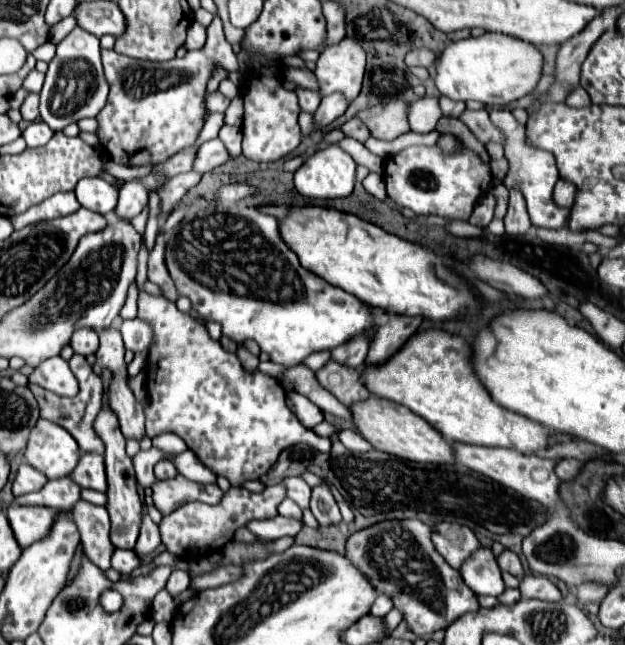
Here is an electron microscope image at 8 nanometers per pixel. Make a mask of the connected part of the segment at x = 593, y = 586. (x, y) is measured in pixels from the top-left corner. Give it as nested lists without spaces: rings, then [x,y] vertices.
[[[583,583],[577,587],[577,601],[581,607],[585,607],[587,603],[601,603],[605,595],[607,595],[605,587],[597,583]]]

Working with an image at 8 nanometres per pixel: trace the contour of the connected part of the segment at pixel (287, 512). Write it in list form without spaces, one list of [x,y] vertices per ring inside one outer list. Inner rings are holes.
[[[283,499],[283,501],[281,501],[281,505],[279,505],[279,513],[285,515],[285,517],[295,517],[295,519],[301,519],[301,517],[303,517],[301,509],[299,509],[297,503],[293,503],[291,499]]]

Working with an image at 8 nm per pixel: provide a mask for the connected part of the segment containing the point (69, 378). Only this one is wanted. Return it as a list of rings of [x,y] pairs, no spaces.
[[[53,357],[53,359],[47,359],[45,363],[39,363],[29,375],[29,383],[41,385],[43,389],[49,389],[65,397],[73,397],[79,391],[77,377],[69,369],[69,363],[63,361],[61,357]]]

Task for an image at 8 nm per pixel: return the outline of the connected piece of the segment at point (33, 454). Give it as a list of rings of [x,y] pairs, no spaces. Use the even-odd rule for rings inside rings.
[[[39,419],[25,451],[25,459],[35,469],[43,471],[47,479],[67,477],[79,459],[79,445],[57,423]]]

